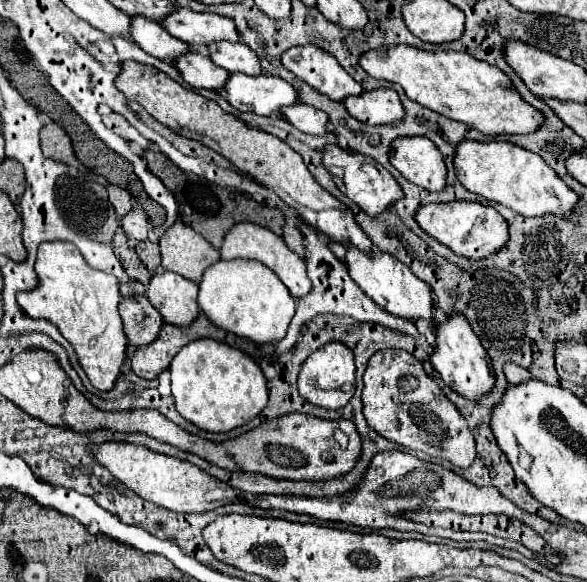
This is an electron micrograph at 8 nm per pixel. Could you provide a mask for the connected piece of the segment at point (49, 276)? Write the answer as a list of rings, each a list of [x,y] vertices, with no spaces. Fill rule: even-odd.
[[[66,241],[42,243],[38,249],[36,271],[40,285],[30,293],[18,293],[18,305],[28,317],[46,319],[56,325],[62,337],[74,347],[90,383],[98,391],[110,391],[120,377],[128,345],[118,315],[118,303],[122,299],[118,279],[110,273],[92,269],[82,253]]]

